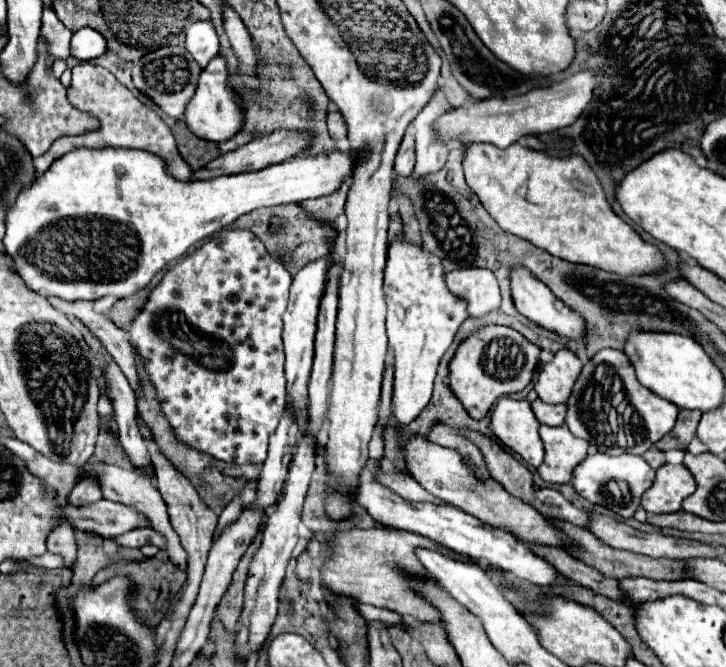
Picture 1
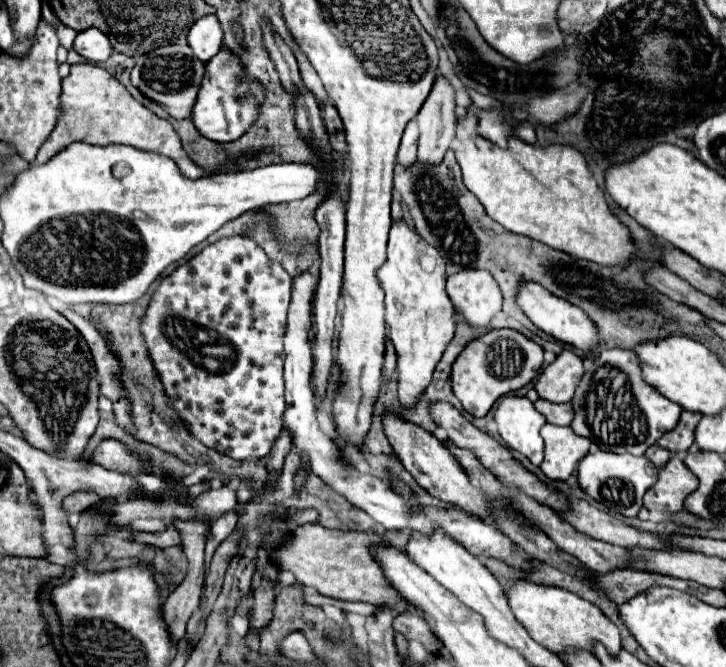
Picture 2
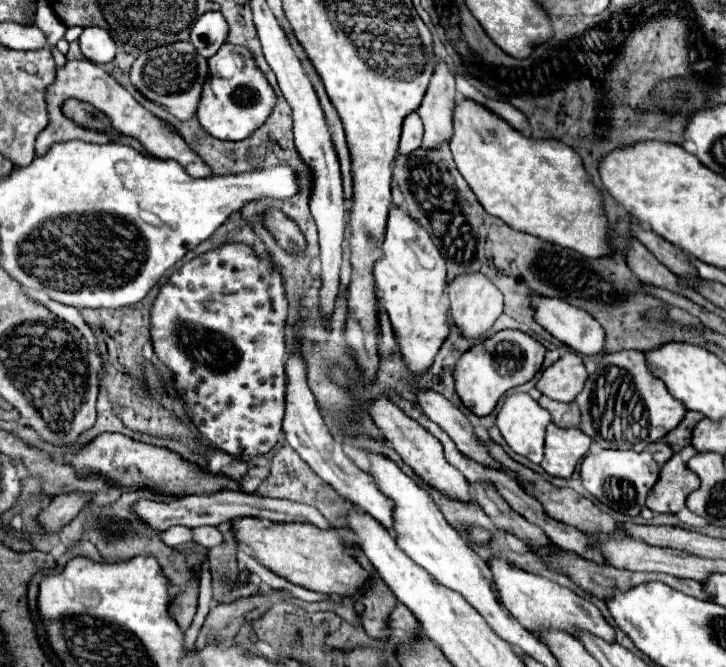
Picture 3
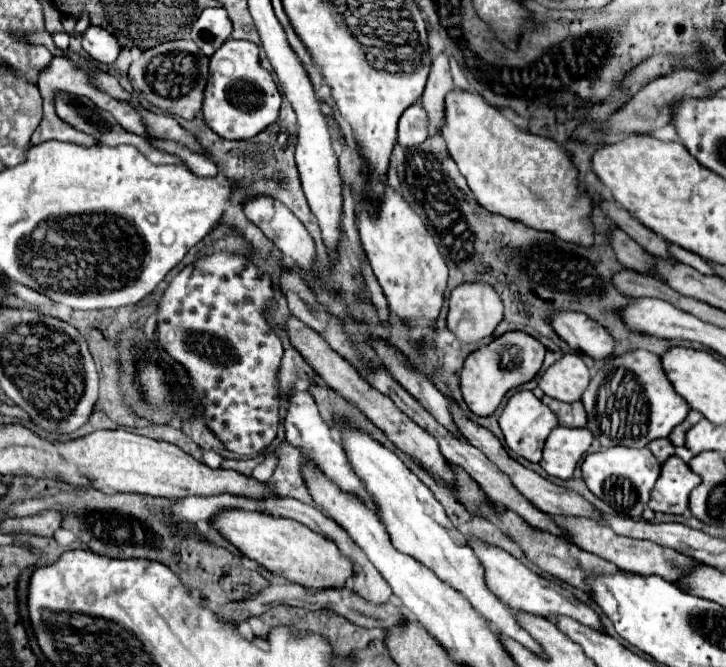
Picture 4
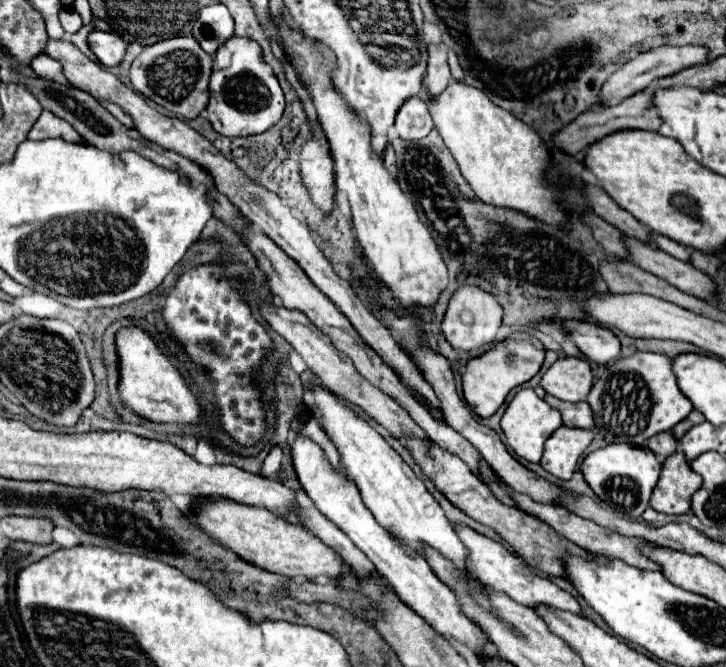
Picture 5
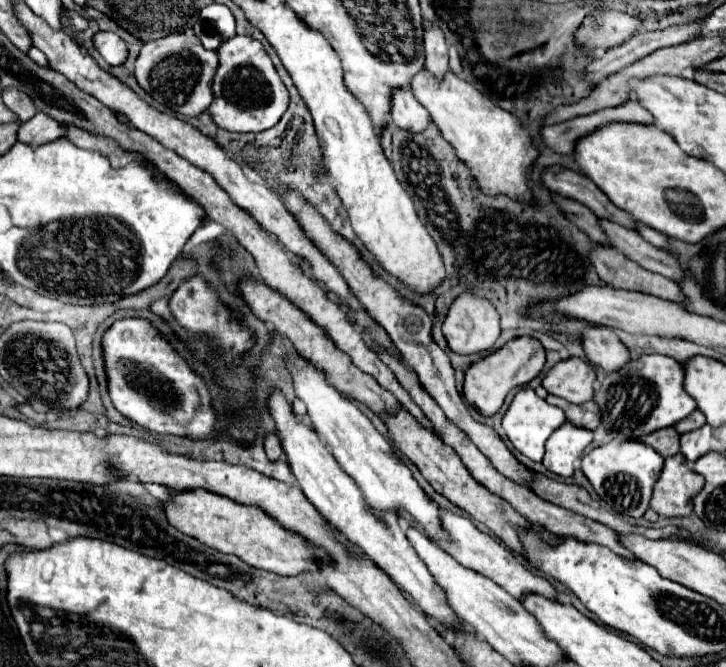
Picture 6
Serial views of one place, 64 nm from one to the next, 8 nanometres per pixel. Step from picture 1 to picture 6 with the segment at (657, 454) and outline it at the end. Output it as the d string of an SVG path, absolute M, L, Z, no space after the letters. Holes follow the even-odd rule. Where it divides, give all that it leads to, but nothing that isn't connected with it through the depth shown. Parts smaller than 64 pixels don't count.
M664 428L664 430L658 430L658 432L646 434L640 440L644 444L652 444L652 448L656 448L664 458L668 458L668 456L672 456L680 450L678 448L678 438L680 438L680 434L676 434L674 428Z

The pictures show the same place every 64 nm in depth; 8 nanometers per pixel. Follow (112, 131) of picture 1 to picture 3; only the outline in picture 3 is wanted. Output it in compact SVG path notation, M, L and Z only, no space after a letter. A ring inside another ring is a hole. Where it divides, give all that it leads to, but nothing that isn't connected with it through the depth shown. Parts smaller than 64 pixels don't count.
M68 60L64 66L56 68L56 82L52 82L52 86L48 86L48 126L36 136L36 152L38 154L44 154L56 142L68 142L68 140L84 140L84 142L92 142L92 144L108 142L106 134L98 134L92 130L80 128L78 124L74 124L72 120L62 116L60 106L70 96L90 102L94 108L98 108L112 120L114 130L118 130L120 134L138 138L144 144L144 148L150 150L150 154L154 154L158 158L172 158L172 160L180 162L190 176L206 178L208 174L212 174L212 170L208 170L208 166L204 166L204 162L200 162L200 158L196 158L196 154L192 154L192 150L188 150L188 144L178 134L174 134L160 118L156 118L146 108L142 108L112 76L108 76L98 64L94 64L90 60Z

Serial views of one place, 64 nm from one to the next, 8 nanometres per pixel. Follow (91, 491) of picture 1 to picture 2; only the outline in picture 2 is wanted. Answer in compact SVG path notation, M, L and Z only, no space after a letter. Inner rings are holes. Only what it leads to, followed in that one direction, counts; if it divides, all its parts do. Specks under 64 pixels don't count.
M72 492L70 496L66 496L62 500L62 510L66 512L66 516L80 516L80 512L84 512L86 508L90 508L94 502L98 502L100 496L94 492Z

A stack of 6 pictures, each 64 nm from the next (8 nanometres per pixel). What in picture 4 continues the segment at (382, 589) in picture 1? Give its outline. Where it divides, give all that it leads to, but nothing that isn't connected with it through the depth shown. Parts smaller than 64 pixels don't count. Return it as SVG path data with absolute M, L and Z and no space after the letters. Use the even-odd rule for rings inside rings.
M220 510L216 518L212 518L210 526L234 544L246 558L256 560L272 574L284 574L290 582L308 588L330 588L344 586L352 576L352 564L340 554L336 544L296 520L250 510Z

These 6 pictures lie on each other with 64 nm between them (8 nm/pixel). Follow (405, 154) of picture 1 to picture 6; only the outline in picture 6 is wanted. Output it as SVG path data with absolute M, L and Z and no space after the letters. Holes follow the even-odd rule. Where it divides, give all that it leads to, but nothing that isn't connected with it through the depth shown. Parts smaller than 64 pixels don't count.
M392 90L392 120L398 128L422 132L428 126L430 114L410 90Z

